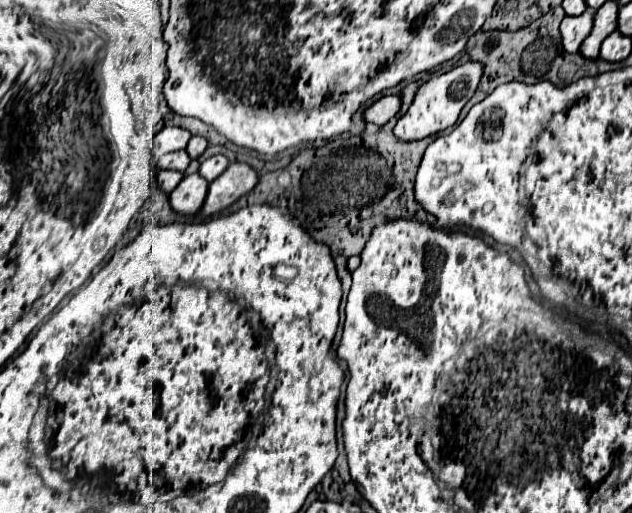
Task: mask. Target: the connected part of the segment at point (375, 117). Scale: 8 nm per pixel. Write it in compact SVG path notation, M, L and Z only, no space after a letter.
M384 96L366 110L366 120L376 126L382 126L400 112L400 106L402 106L400 96Z

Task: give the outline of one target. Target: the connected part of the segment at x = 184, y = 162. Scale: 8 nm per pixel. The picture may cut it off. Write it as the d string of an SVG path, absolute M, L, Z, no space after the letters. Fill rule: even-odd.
M176 150L176 152L164 154L158 160L156 168L160 168L160 170L168 168L168 170L180 170L180 172L184 172L188 168L188 164L190 164L190 156L186 154L186 150Z

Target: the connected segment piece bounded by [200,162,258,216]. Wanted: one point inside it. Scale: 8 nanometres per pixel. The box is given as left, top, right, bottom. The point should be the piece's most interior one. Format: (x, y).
(238, 179)

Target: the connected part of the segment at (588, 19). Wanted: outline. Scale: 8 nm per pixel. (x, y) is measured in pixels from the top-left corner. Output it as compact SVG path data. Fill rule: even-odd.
M586 8L580 16L566 16L560 24L562 32L562 46L566 52L578 52L580 44L586 40L590 34L590 28L594 26L594 10Z

